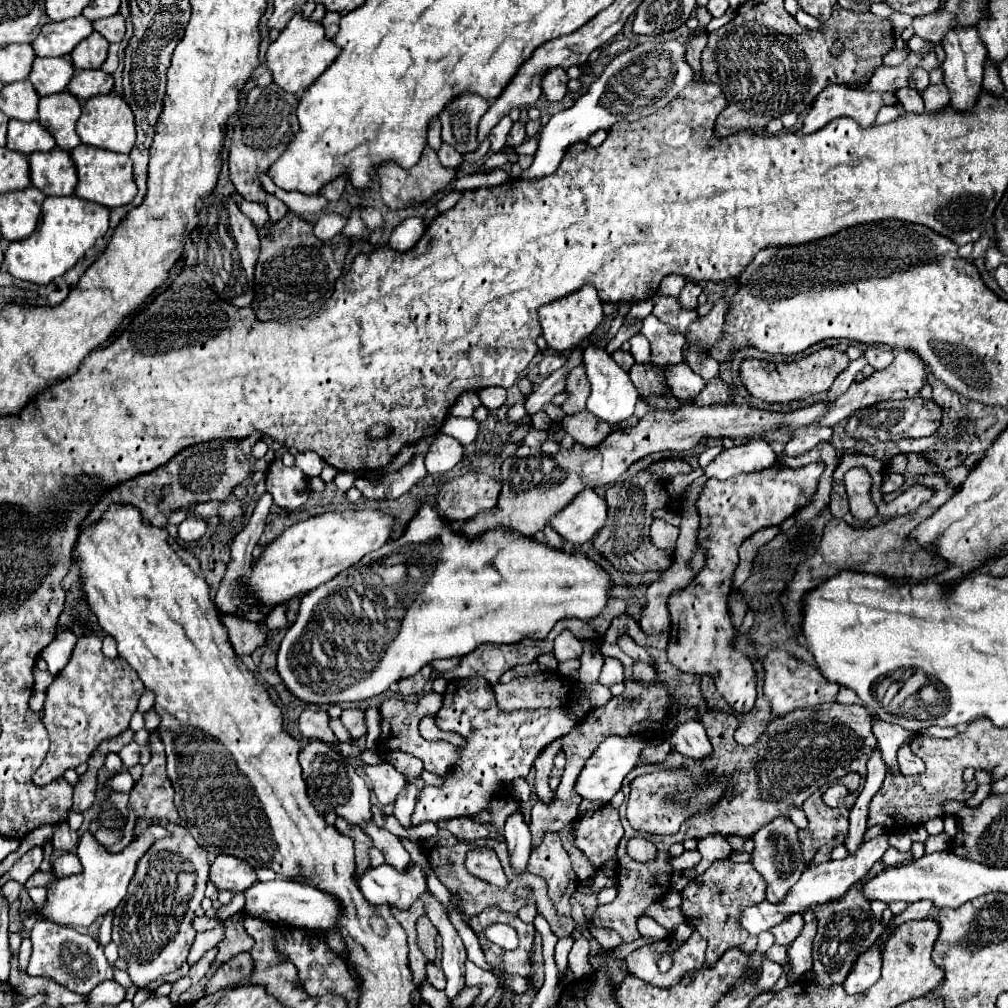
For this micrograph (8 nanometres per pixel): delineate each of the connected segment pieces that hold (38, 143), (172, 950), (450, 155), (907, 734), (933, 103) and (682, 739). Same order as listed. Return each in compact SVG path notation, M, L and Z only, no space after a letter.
M11 119L7 131L7 147L17 153L31 155L35 151L51 151L55 147L55 139L51 139L51 135L47 135L47 131L43 131L37 121L23 123Z
M171 823L167 831L171 835L155 841L151 851L139 859L127 899L119 903L113 919L113 943L119 947L119 957L127 961L127 973L137 987L173 973L185 963L195 939L191 921L201 907L205 881L209 879L207 851L197 845L185 827Z
M443 143L443 147L441 147L441 151L437 153L437 157L439 157L441 165L447 167L447 169L457 169L457 167L461 167L461 163L463 163L463 157L461 157L451 145L447 145L447 143Z
M873 719L873 733L877 737L877 745L879 745L879 751L885 759L885 765L893 767L897 771L897 749L903 745L903 743L909 743L911 739L911 731L905 731L897 725L889 725L889 723L883 723L879 719Z
M943 83L941 85L929 85L923 93L923 101L925 101L927 113L937 113L949 105L949 91Z
M687 721L675 729L669 737L669 743L675 751L691 759L707 759L711 755L711 743L705 735L705 729L697 721Z

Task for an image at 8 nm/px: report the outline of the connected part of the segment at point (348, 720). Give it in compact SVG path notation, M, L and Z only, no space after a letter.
M345 709L341 715L341 721L345 725L345 729L349 731L351 741L357 741L365 735L367 727L365 727L365 719L363 719L363 711L361 709Z

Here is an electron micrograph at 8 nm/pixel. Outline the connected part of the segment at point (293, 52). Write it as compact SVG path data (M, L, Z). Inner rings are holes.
M295 15L289 21L287 31L283 29L279 33L279 37L275 39L275 43L269 45L265 61L273 75L273 83L277 87L283 87L285 91L299 95L335 61L335 57L339 53L341 53L341 49L335 47L335 43L331 43L329 39L325 39L323 27L319 27L319 23L313 23L301 15Z

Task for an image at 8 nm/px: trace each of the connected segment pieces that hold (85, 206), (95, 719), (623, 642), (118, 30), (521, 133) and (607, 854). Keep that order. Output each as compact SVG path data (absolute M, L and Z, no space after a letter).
M77 195L71 197L47 197L43 201L43 217L39 227L21 241L15 241L5 251L7 271L15 279L23 279L37 285L47 285L55 277L65 275L89 247L95 245L99 237L103 237L109 229L109 209L99 207L99 203L91 203L79 199Z
M95 633L77 639L73 655L65 669L55 677L43 707L43 723L51 739L51 749L43 765L35 771L33 783L47 785L63 777L71 767L87 763L89 755L101 741L123 733L129 727L137 701L145 691L137 673L123 661L123 657L107 659L101 653L101 637Z
M621 635L621 637L617 639L617 645L621 647L621 651L623 651L625 655L629 655L629 657L633 657L633 659L639 659L639 661L645 661L645 663L653 665L653 659L649 657L647 649L639 647L629 635Z
M117 13L107 19L93 21L93 29L97 33L101 33L109 43L119 43L125 35L125 17L121 13Z
M515 121L509 135L507 135L507 147L517 147L525 141L525 123Z
M611 803L603 807L581 813L573 825L575 845L581 849L593 867L603 867L605 861L617 859L617 845L623 837L623 825L619 821L617 809Z

